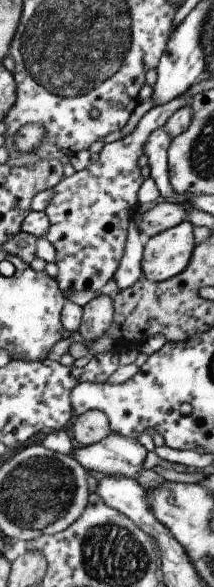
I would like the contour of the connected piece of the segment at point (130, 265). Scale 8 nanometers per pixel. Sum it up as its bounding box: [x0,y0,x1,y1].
[112,218,143,291]

